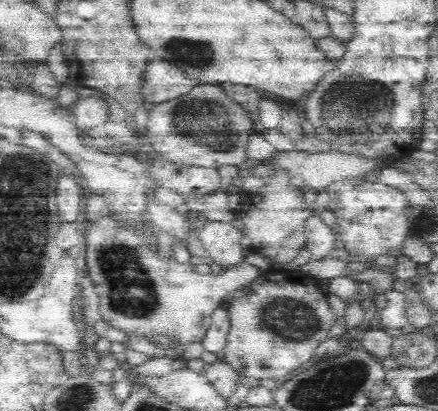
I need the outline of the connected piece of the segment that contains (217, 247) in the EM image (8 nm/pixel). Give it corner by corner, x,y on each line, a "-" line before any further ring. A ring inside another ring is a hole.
209,221
201,228
198,237
207,261
216,262
222,267
243,262
246,252
239,244
241,231
237,223

